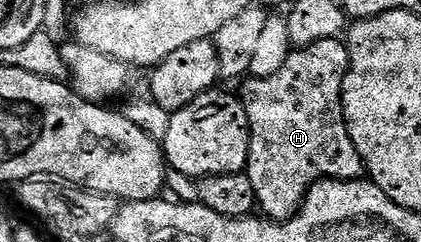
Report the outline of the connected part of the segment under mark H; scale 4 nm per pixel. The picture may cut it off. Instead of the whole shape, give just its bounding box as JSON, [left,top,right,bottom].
[240,38,363,222]

